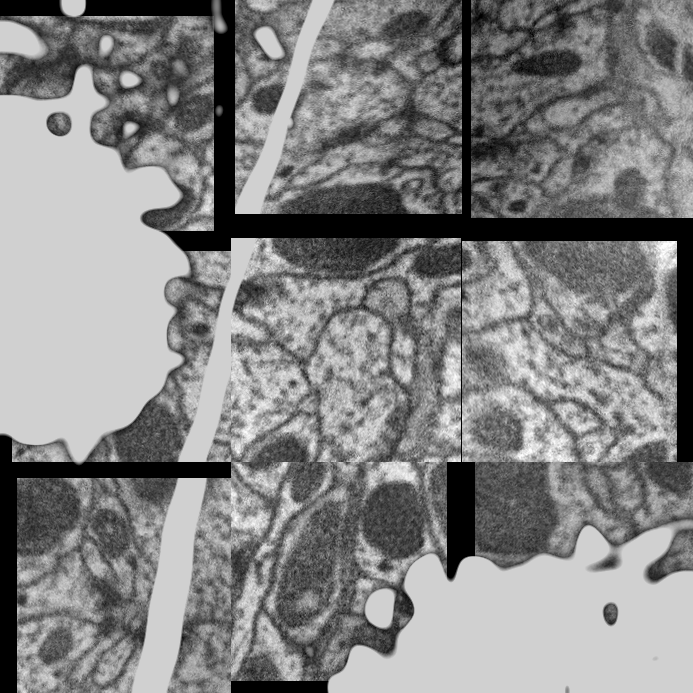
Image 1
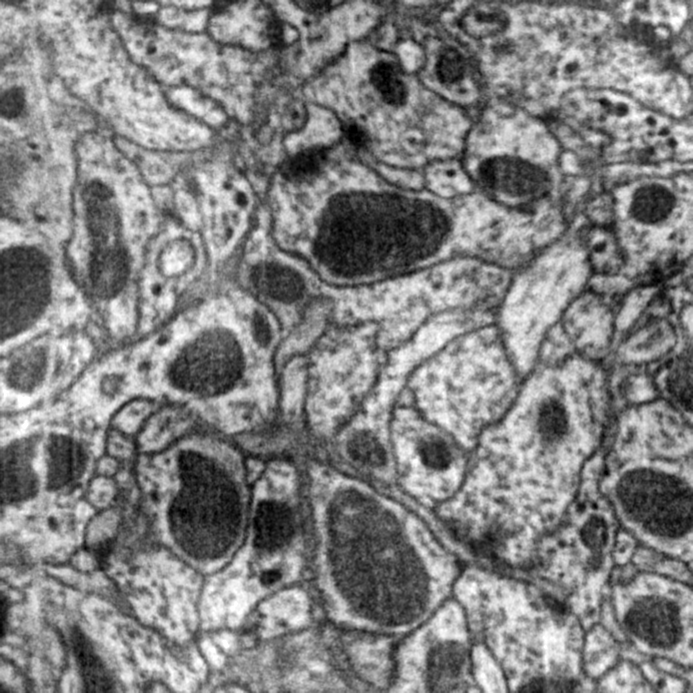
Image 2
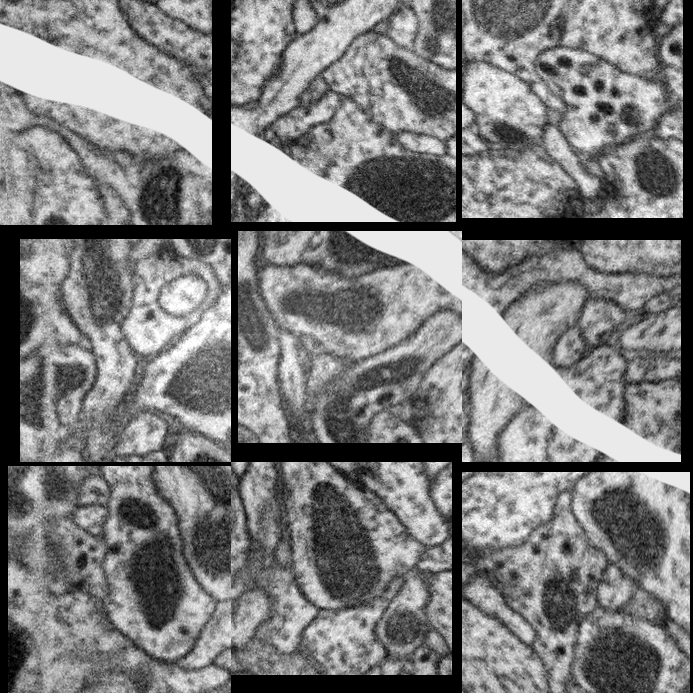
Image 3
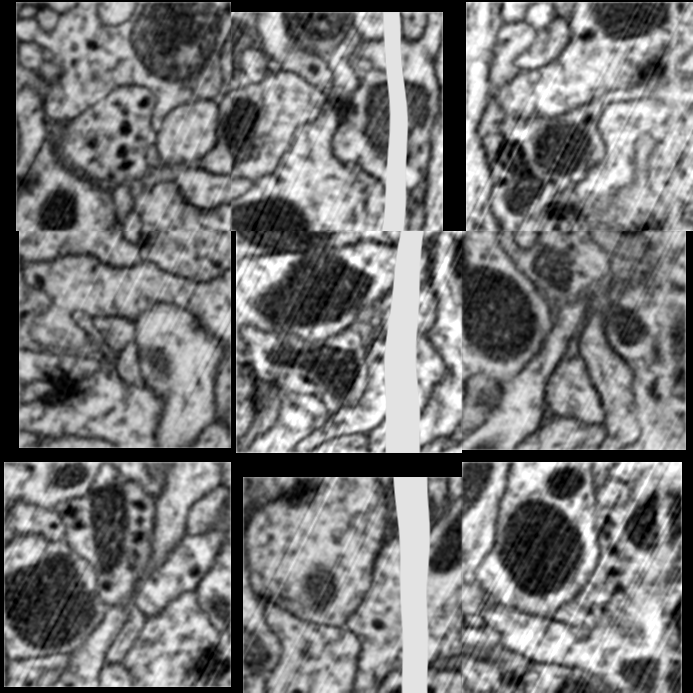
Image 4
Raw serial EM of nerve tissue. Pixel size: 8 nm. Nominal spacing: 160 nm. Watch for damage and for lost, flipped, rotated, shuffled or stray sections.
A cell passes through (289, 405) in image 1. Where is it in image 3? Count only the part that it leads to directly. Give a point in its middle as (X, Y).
(451, 406)

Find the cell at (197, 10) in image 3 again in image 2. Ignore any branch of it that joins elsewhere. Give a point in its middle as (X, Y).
(199, 20)

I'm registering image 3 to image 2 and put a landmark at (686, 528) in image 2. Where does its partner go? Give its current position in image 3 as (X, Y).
(666, 571)

